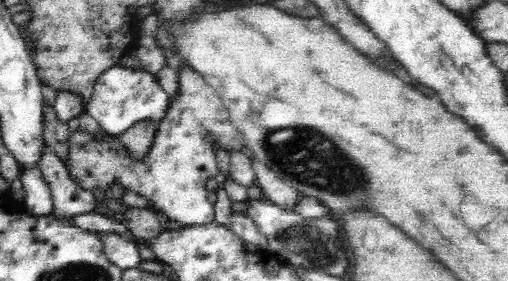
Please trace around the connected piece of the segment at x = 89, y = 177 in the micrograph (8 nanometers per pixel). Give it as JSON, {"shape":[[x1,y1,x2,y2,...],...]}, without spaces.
{"shape":[[180,59,178,68,178,94,172,96,168,103,167,113,159,120,152,138,151,148,143,159,133,159,129,151,123,145,119,135,107,134,106,132,84,132,79,128,70,130,68,137,68,153,65,168,69,173,69,178,83,190,93,191,100,189,110,192,113,185,119,184,125,192,134,192,146,200,157,212,162,212,169,220,178,222,184,227,192,227,212,223,214,221,213,205,207,201,207,182,216,178,219,174,218,152,232,154,242,154,246,146,245,137,236,128,230,118,228,109,224,106,222,99,217,92,189,66,188,63]]}

